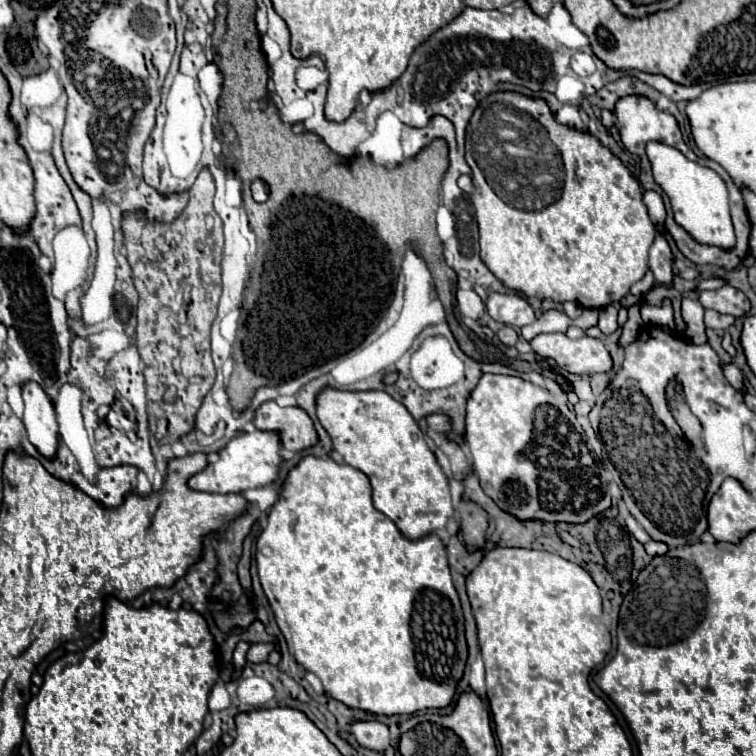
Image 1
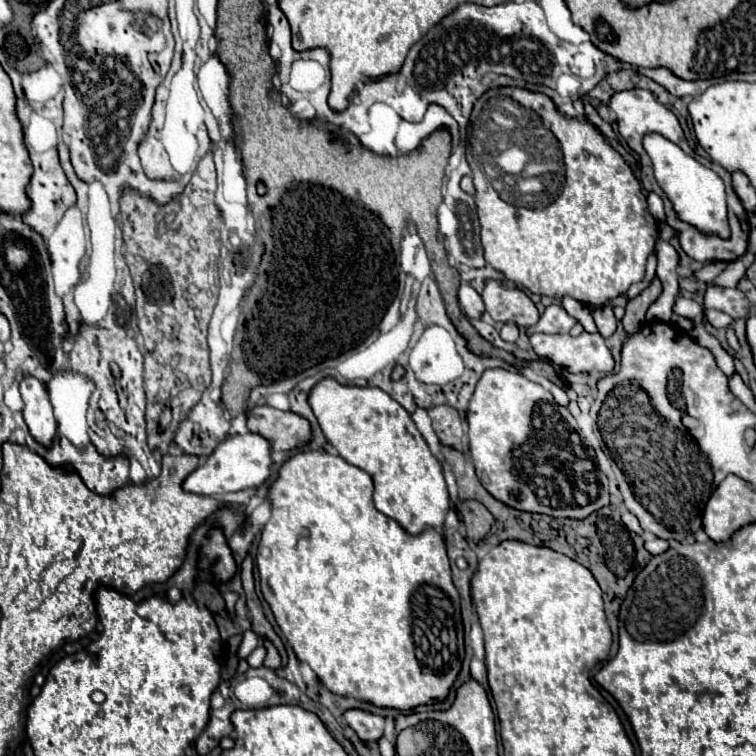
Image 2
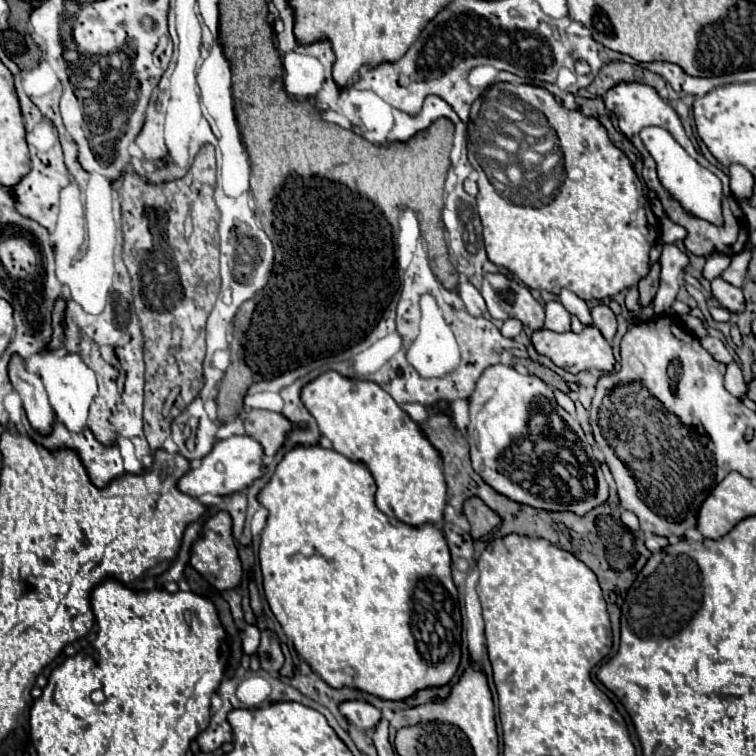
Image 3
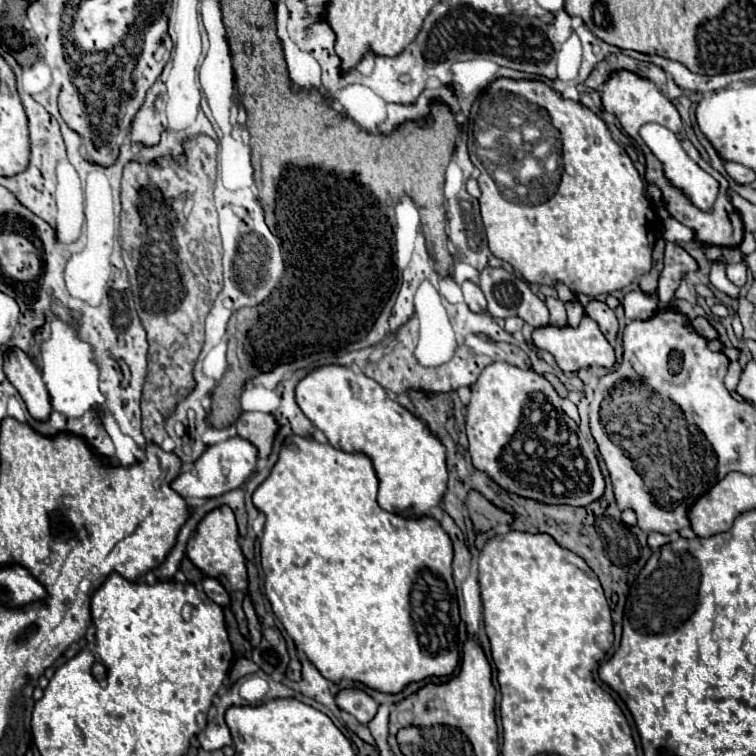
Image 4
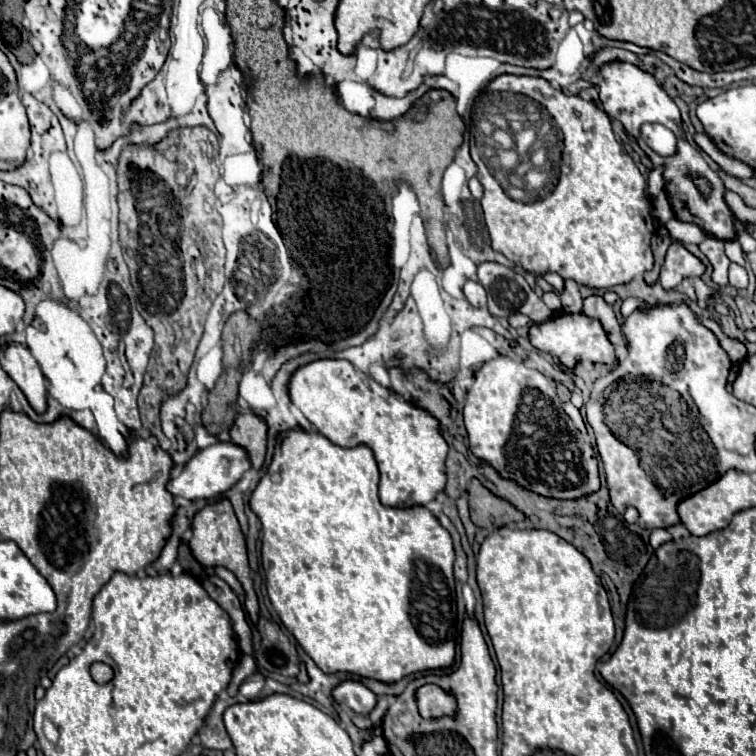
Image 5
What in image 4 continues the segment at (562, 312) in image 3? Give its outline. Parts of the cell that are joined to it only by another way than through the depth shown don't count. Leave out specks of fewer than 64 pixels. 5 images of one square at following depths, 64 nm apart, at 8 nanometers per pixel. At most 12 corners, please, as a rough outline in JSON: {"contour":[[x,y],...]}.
{"contour":[[546,298],[550,324],[566,328],[566,308],[558,298]]}

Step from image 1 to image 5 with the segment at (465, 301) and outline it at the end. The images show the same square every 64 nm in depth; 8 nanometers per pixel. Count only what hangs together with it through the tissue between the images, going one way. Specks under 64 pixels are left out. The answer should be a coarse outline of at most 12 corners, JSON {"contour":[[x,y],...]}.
{"contour":[[478,282],[464,284],[464,296],[474,308],[486,308],[486,292]]}

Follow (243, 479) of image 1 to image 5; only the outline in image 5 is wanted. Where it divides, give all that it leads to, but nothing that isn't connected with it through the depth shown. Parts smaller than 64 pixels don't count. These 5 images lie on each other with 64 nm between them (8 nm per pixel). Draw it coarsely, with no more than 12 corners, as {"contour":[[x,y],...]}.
{"contour":[[234,442],[208,446],[168,482],[168,492],[206,500],[230,490],[248,452]]}

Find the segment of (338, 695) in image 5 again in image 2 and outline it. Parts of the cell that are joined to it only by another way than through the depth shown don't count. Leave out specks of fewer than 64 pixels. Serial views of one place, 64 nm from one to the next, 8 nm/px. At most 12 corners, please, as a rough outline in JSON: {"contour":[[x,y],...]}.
{"contour":[[348,710],[348,726],[362,742],[378,742],[384,736],[384,718]]}

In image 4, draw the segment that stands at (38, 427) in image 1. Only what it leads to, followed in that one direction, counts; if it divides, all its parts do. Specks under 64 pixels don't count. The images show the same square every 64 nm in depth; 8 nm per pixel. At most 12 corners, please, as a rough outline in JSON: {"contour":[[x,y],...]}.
{"contour":[[12,350],[4,372],[30,416],[48,422],[50,396],[36,364]]}

